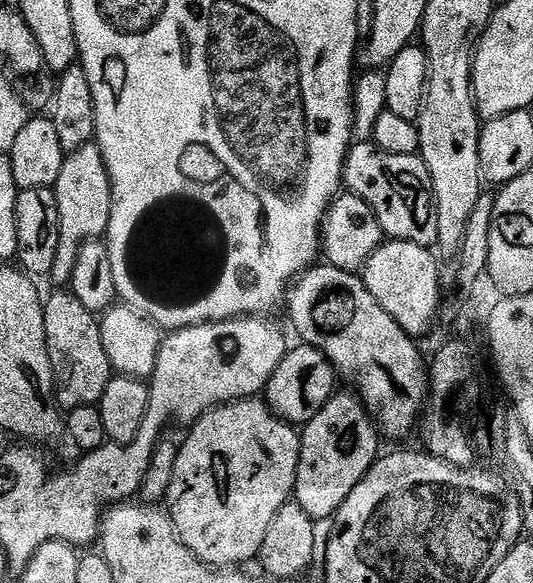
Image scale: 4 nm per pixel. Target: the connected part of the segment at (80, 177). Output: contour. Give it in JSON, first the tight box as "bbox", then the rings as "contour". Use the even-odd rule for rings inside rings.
{"bbox":[49,142,113,288],"contour":[[[90,142],[85,144],[85,148],[79,148],[77,152],[66,155],[61,164],[61,176],[57,176],[57,184],[53,189],[59,217],[59,243],[57,260],[53,260],[49,278],[50,281],[56,282],[56,287],[63,288],[70,283],[73,270],[77,268],[77,252],[81,252],[86,242],[102,239],[109,228],[113,192],[105,156],[101,156],[99,145]]]}

